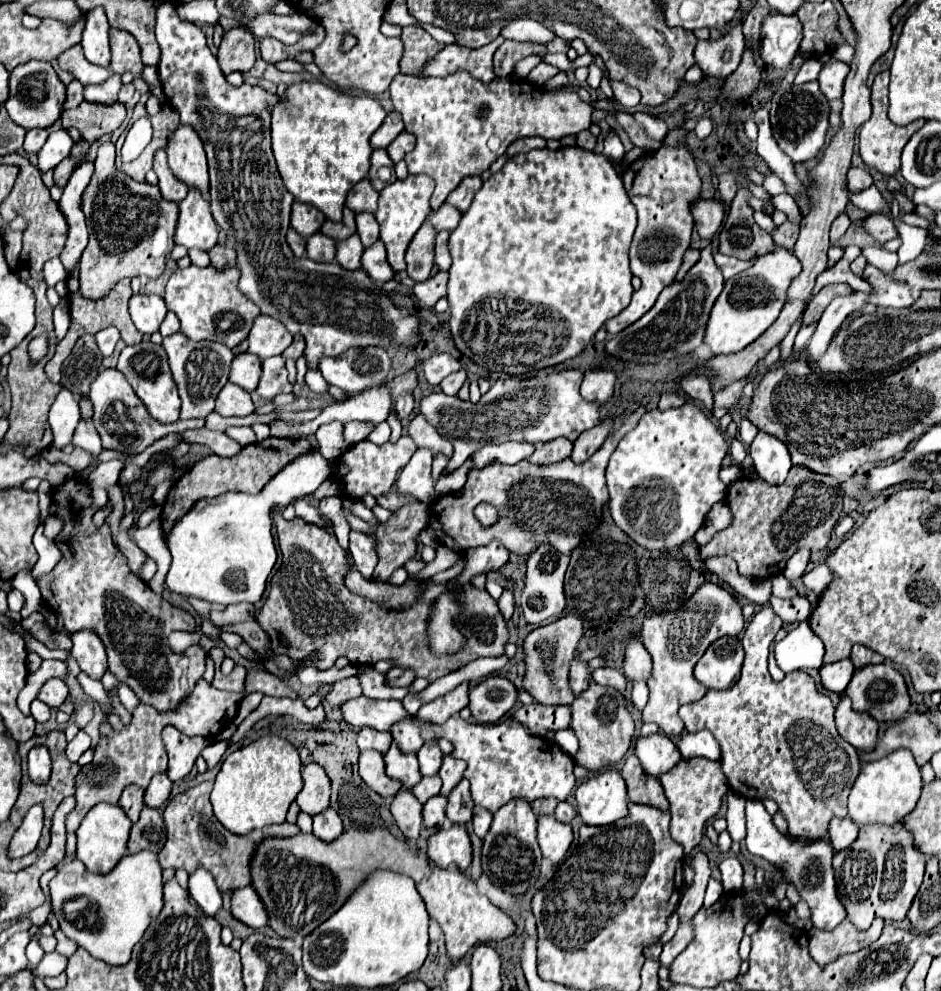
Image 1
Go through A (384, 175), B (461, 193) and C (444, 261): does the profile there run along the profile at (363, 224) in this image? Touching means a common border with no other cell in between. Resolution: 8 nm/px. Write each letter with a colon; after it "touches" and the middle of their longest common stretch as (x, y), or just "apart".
A: apart
B: apart
C: apart

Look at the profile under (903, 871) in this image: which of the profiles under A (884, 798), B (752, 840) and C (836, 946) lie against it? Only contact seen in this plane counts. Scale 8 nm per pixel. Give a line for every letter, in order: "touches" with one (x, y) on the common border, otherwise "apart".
A: touches (881, 823)
B: touches (836, 887)
C: touches (870, 924)

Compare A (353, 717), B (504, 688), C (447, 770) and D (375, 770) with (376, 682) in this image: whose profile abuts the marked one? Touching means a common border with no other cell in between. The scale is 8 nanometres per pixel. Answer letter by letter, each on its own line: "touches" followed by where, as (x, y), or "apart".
A: touches (380, 699)
B: apart
C: apart
D: apart

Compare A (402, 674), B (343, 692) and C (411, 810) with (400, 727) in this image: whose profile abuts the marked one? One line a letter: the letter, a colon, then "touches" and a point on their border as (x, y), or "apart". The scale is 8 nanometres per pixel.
A: apart
B: apart
C: apart

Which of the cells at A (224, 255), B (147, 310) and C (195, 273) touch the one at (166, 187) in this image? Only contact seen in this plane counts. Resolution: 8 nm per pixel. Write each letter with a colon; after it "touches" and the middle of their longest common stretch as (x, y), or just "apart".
A: apart
B: apart
C: apart

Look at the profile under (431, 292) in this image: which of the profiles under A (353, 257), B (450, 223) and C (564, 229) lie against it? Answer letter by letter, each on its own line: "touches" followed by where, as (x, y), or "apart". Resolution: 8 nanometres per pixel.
A: apart
B: apart
C: touches (446, 283)

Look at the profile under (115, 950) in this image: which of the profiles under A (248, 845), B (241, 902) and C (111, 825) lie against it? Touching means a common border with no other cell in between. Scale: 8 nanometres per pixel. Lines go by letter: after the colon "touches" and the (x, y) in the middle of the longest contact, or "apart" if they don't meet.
A: touches (159, 861)
B: apart
C: touches (99, 873)

